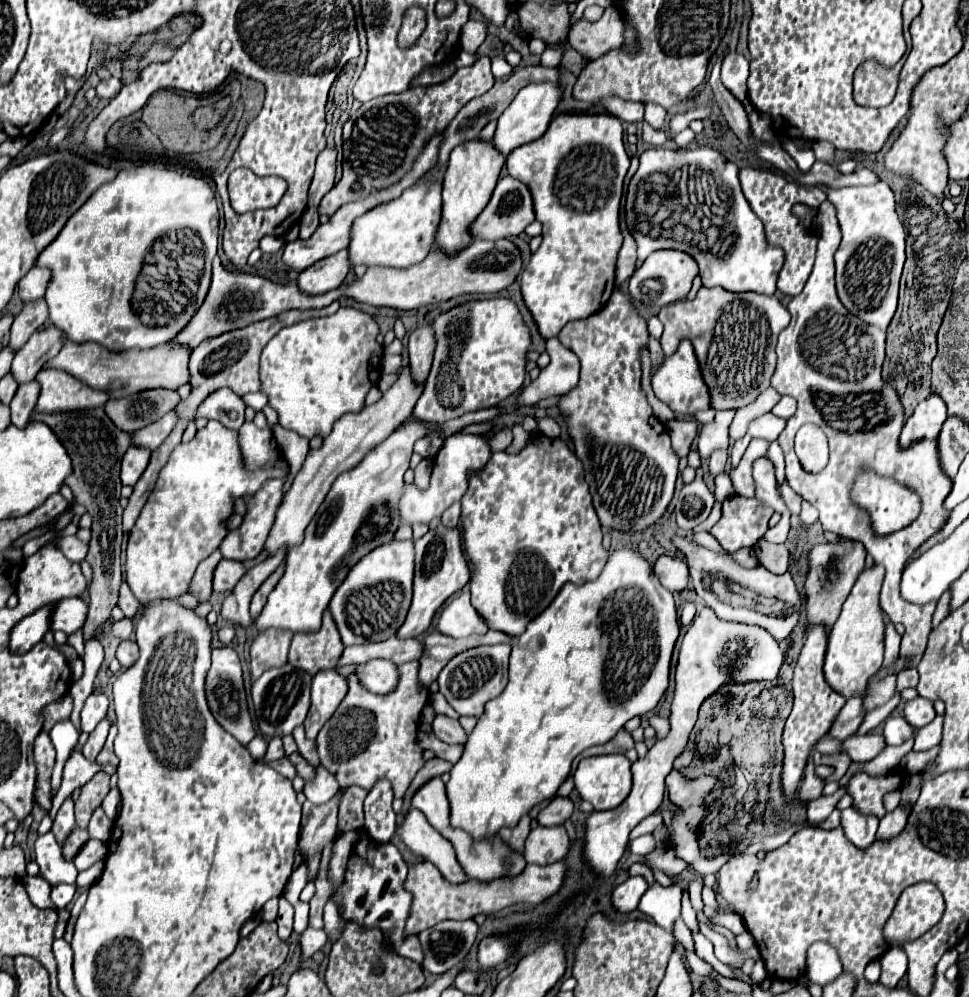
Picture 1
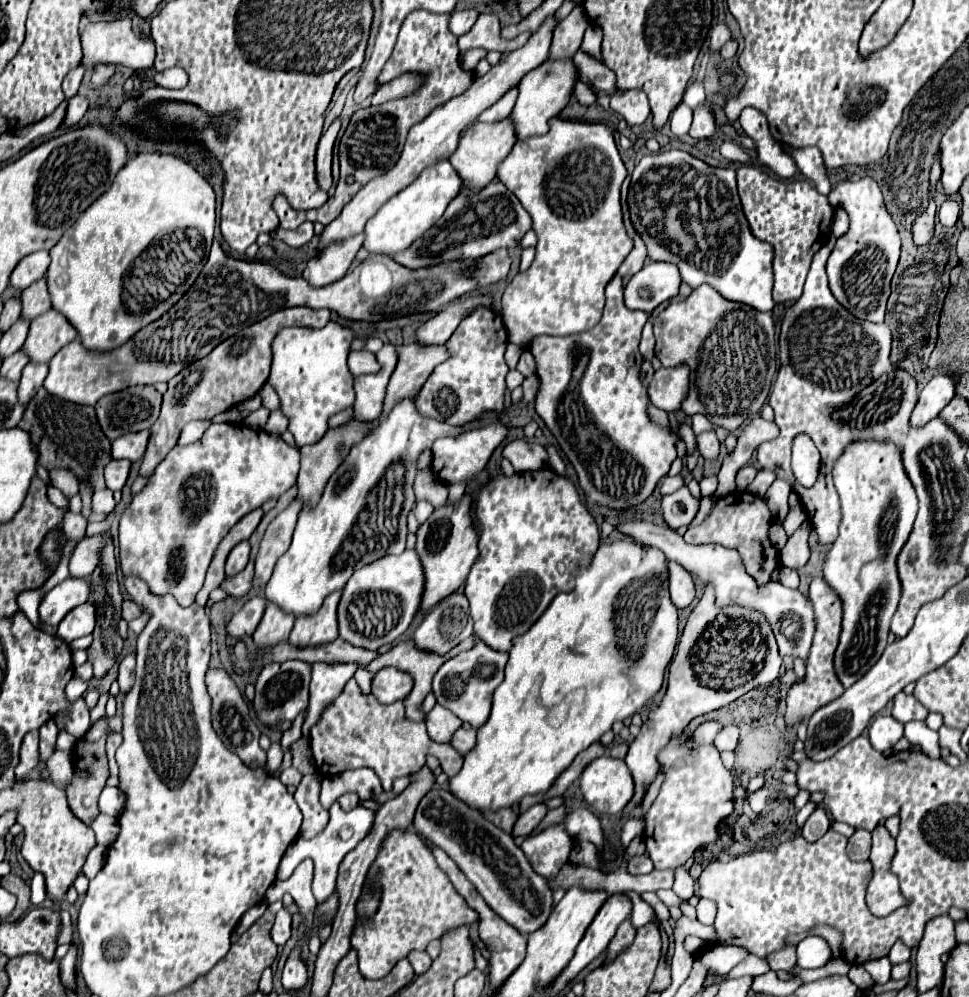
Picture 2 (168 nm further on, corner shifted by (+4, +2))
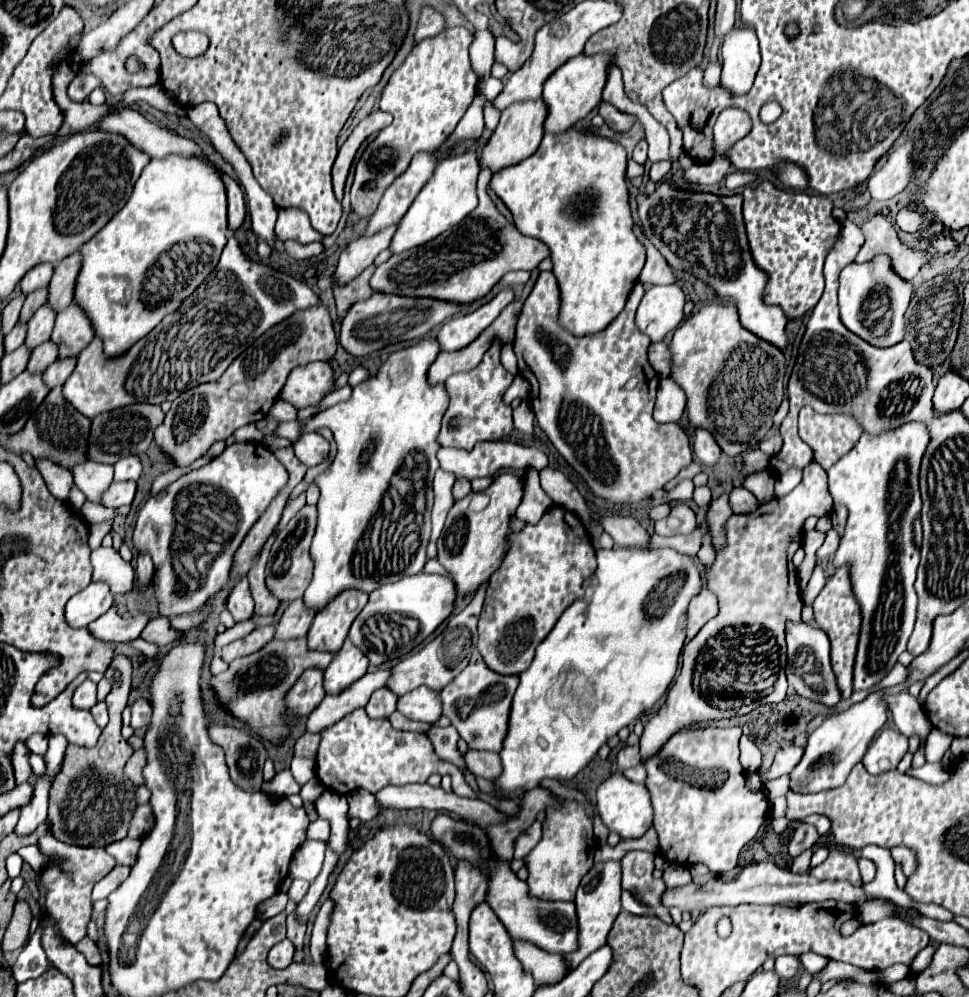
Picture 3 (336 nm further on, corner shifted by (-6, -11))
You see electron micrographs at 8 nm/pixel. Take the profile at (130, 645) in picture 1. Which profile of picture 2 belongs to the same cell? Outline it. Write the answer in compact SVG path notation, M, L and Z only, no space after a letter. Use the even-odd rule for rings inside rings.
M129 654L129 656L123 656L121 662L119 662L119 688L123 694L127 694L135 682L135 656Z

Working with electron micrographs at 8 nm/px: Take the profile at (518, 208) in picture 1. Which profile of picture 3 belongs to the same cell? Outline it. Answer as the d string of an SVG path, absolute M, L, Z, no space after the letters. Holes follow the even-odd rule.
M487 169L479 173L477 183L479 205L459 225L439 235L435 241L393 255L379 265L371 277L373 291L469 303L487 295L505 273L515 269L531 271L549 255L549 247L543 241L519 233L515 223L497 209L487 193L485 171Z

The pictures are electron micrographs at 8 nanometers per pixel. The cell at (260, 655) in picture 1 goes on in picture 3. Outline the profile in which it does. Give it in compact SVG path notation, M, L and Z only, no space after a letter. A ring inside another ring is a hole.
M295 599L287 605L287 609L283 611L279 623L277 623L277 633L275 633L275 639L281 639L281 641L287 641L287 639L299 639L299 637L305 637L309 627L311 627L311 621L315 617L315 609L307 609L303 605L301 599Z

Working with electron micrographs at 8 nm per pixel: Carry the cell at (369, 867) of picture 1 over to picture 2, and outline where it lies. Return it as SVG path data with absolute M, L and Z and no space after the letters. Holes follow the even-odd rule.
M411 952L411 954L409 954L409 962L413 964L415 974L421 976L421 974L425 974L425 972L431 968L431 962L433 962L433 960L431 960L425 952Z

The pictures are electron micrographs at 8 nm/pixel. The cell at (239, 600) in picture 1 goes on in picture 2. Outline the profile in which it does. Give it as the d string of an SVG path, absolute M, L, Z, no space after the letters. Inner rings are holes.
M295 498L289 502L289 506L267 526L267 532L261 540L257 558L255 558L255 580L259 586L265 586L273 574L273 568L277 560L289 550L293 528L297 522L297 514L301 510L301 500Z

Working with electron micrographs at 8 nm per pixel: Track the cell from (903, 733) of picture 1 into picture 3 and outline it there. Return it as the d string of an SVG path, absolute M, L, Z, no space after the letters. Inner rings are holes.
M883 729L879 737L873 739L869 745L863 765L869 773L881 775L885 771L891 771L897 767L901 757L907 753L907 737L895 729Z

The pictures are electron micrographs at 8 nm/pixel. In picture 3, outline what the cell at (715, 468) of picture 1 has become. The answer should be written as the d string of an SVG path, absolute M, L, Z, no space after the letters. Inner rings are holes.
M695 429L695 437L693 437L693 453L695 457L707 465L713 467L717 465L719 457L721 457L721 449L717 445L717 441L711 437L711 433L707 433L705 429Z

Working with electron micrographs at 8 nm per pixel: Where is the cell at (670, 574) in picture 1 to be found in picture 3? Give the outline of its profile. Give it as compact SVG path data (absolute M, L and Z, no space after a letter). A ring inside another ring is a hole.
M703 587L699 595L695 595L689 603L689 611L687 611L687 637L693 639L699 629L717 615L717 597Z

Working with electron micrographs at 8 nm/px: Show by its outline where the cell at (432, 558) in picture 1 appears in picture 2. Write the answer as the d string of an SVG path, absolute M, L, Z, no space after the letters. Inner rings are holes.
M465 494L457 504L445 502L443 506L435 508L435 512L417 532L417 554L425 568L425 592L419 612L433 608L437 602L453 594L465 582L471 566L479 556L477 550L479 534L471 520L471 502L473 502L471 494Z

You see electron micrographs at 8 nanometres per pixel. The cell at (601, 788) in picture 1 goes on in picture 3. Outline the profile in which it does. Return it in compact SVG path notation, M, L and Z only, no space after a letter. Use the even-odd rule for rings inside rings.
M615 773L607 777L599 787L597 787L597 811L601 821L615 833L621 835L621 839L635 839L641 837L653 821L653 807L651 799L647 793L645 785L637 785L629 781L625 775Z

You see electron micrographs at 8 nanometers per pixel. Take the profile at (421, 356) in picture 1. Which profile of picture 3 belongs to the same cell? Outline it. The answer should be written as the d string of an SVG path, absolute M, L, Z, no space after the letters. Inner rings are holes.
M503 289L491 301L483 303L479 309L475 309L467 315L449 319L437 333L441 351L459 351L463 347L467 347L471 341L475 341L479 337L479 333L483 329L487 329L501 315L501 311L511 301L513 301L513 291Z

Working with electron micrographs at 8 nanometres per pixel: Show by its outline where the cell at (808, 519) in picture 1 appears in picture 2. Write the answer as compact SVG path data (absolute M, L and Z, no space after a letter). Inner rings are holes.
M803 522L799 530L795 530L793 536L789 536L785 548L781 550L781 564L785 568L791 568L791 570L799 570L807 564L809 560L809 544L807 544L807 538L809 538L809 522Z

